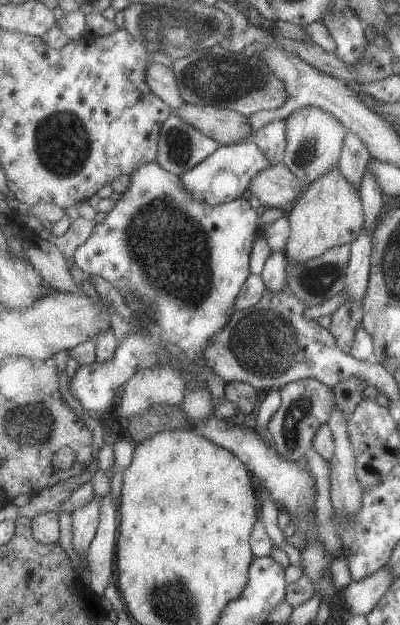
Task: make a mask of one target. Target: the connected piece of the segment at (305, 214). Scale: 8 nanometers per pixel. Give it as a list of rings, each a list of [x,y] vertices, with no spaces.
[[[339,167],[331,168],[331,171],[314,184],[306,186],[289,217],[292,235],[288,239],[286,252],[293,264],[314,260],[333,246],[353,243],[361,235],[366,227],[366,218],[362,198],[358,192]]]

